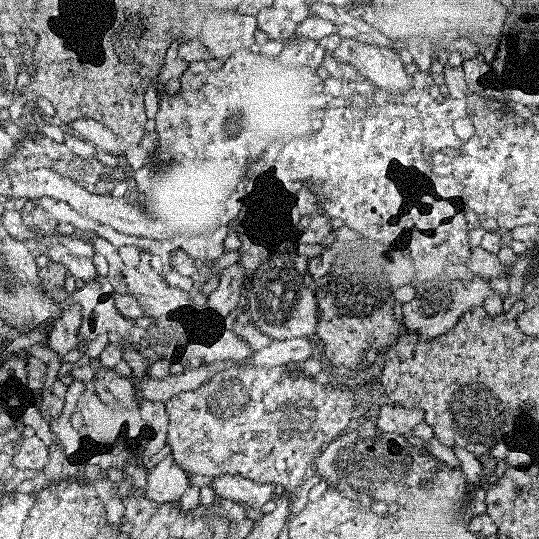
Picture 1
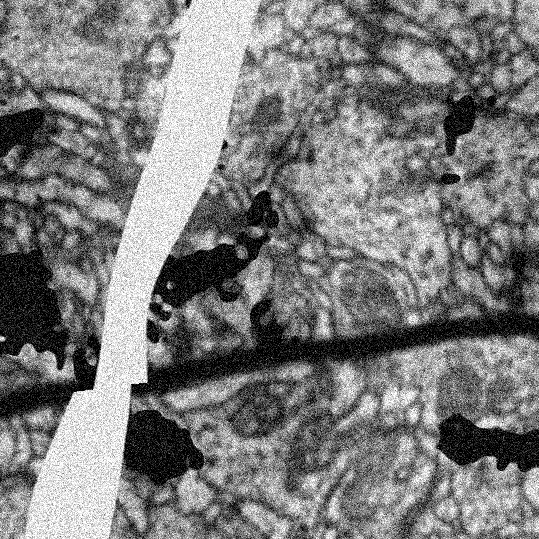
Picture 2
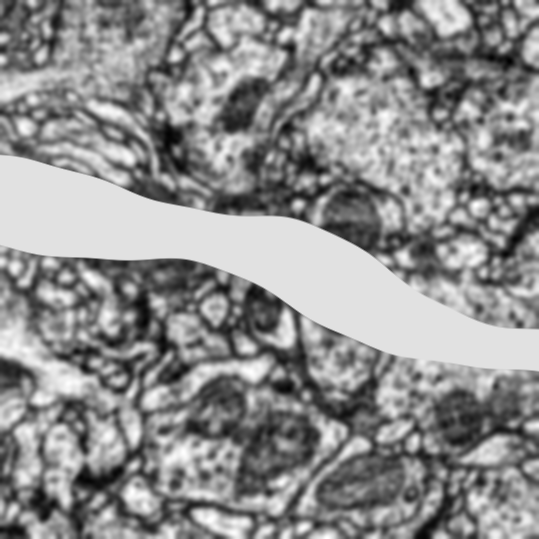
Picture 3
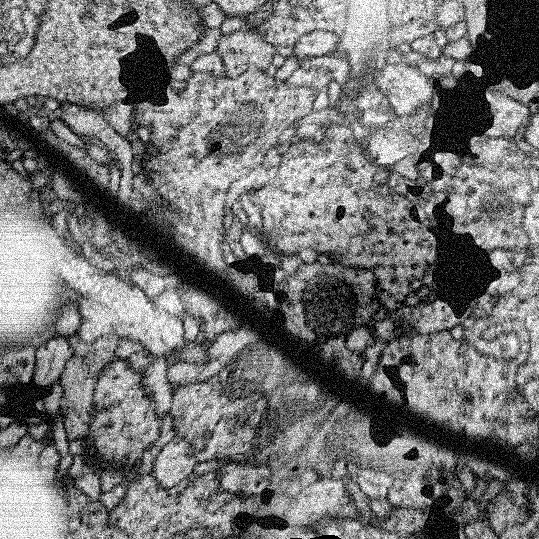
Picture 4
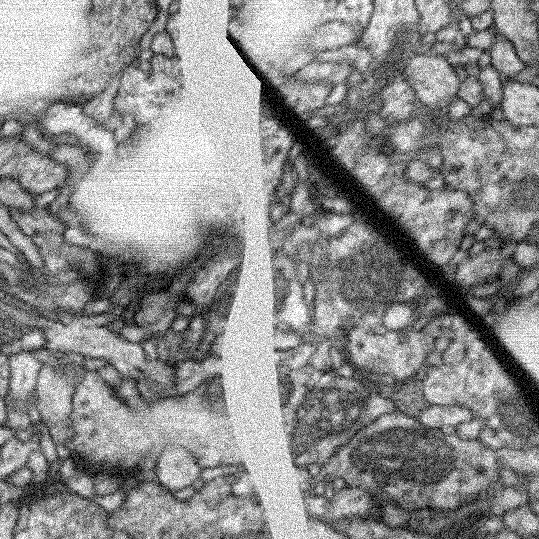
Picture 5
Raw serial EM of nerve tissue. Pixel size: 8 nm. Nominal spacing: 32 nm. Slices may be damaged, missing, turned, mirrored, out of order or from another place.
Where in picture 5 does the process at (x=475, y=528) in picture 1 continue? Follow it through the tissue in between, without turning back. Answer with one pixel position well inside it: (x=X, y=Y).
(x=523, y=520)

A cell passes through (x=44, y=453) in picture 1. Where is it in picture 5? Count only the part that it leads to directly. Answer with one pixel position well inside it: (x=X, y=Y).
(x=15, y=453)

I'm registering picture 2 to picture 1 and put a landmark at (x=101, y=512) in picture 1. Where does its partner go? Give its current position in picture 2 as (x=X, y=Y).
(x=130, y=529)

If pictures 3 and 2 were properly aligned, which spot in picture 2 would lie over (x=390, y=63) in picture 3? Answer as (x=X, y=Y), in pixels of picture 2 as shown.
(x=357, y=118)

